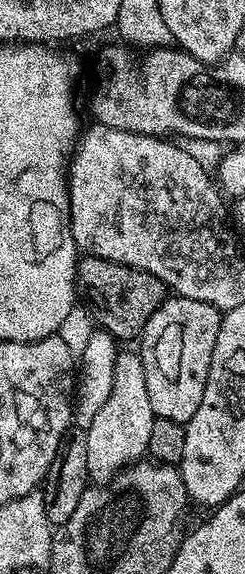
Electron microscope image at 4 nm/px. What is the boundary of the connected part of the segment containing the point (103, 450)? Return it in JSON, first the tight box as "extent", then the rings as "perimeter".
{"extent":[85,350,155,484],"perimeter":[[[123,350],[116,357],[116,369],[112,373],[112,391],[108,393],[108,401],[100,408],[100,413],[92,420],[92,425],[85,428],[88,441],[88,473],[95,484],[110,482],[120,471],[125,471],[131,463],[137,463],[147,454],[148,433],[152,433],[155,421],[152,401],[148,401],[148,381],[144,381],[144,365],[142,356],[137,350]]]}

